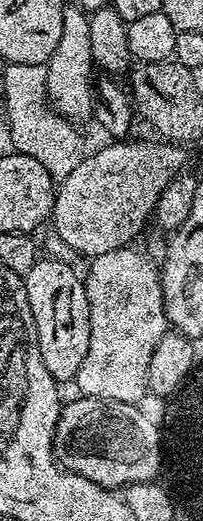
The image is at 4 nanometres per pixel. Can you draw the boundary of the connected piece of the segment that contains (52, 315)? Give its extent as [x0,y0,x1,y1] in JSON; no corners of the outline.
[23,258,91,382]

